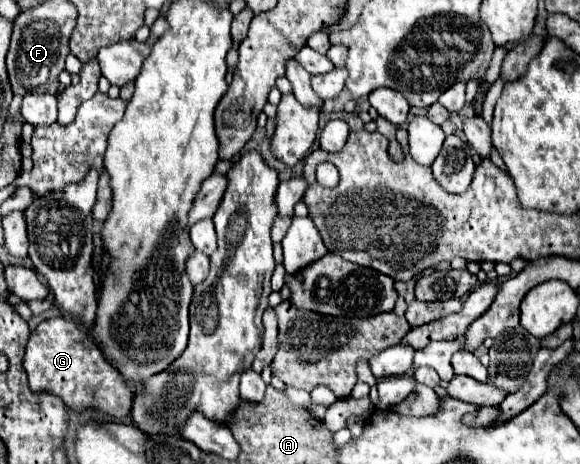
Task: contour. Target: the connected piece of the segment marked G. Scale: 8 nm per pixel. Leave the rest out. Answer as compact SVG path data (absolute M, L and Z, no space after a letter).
M52 318L38 324L30 334L24 354L24 370L34 392L50 392L64 400L68 408L98 408L114 418L124 418L132 410L134 392L124 384L122 374L106 360L96 342L70 318Z

